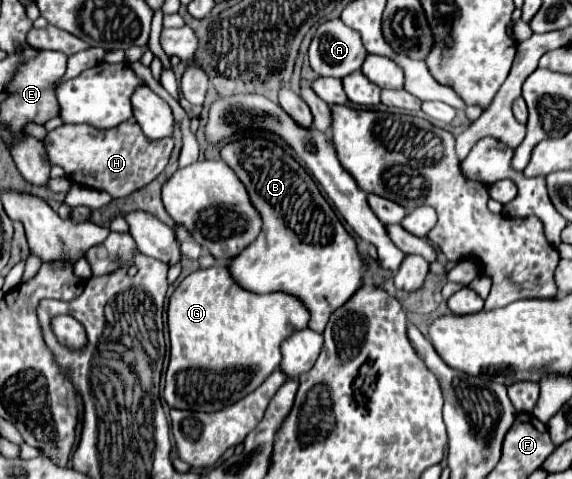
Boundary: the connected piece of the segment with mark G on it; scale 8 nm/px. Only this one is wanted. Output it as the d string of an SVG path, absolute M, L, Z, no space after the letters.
M216 265L210 269L200 269L190 273L172 293L170 301L168 301L168 331L170 331L170 363L168 363L168 371L166 371L166 389L164 389L164 401L172 407L172 409L186 409L186 411L220 411L222 407L228 407L236 401L240 401L242 397L246 397L248 393L252 393L256 387L262 385L262 381L266 381L266 377L278 369L280 365L280 345L282 341L286 341L292 333L300 331L306 327L310 313L306 313L306 309L302 309L302 303L290 295L284 295L282 292L272 293L272 295L256 295L250 291L244 291L242 287L238 287L234 283L234 279L230 277L226 265Z

